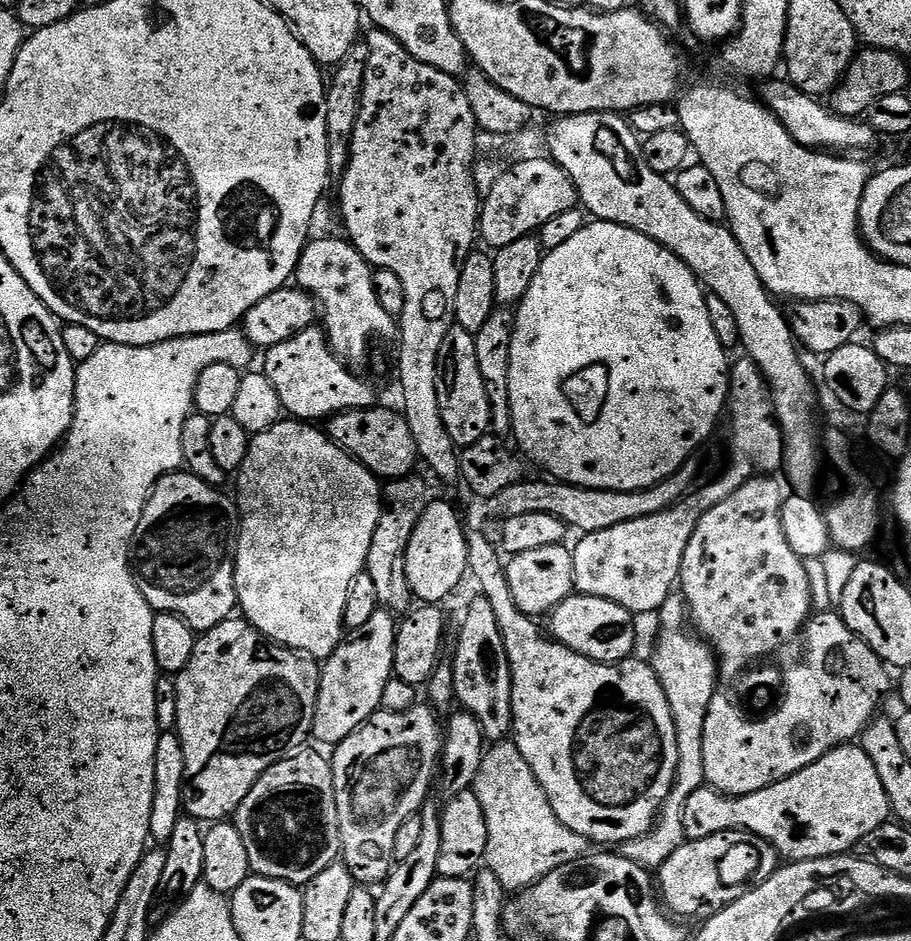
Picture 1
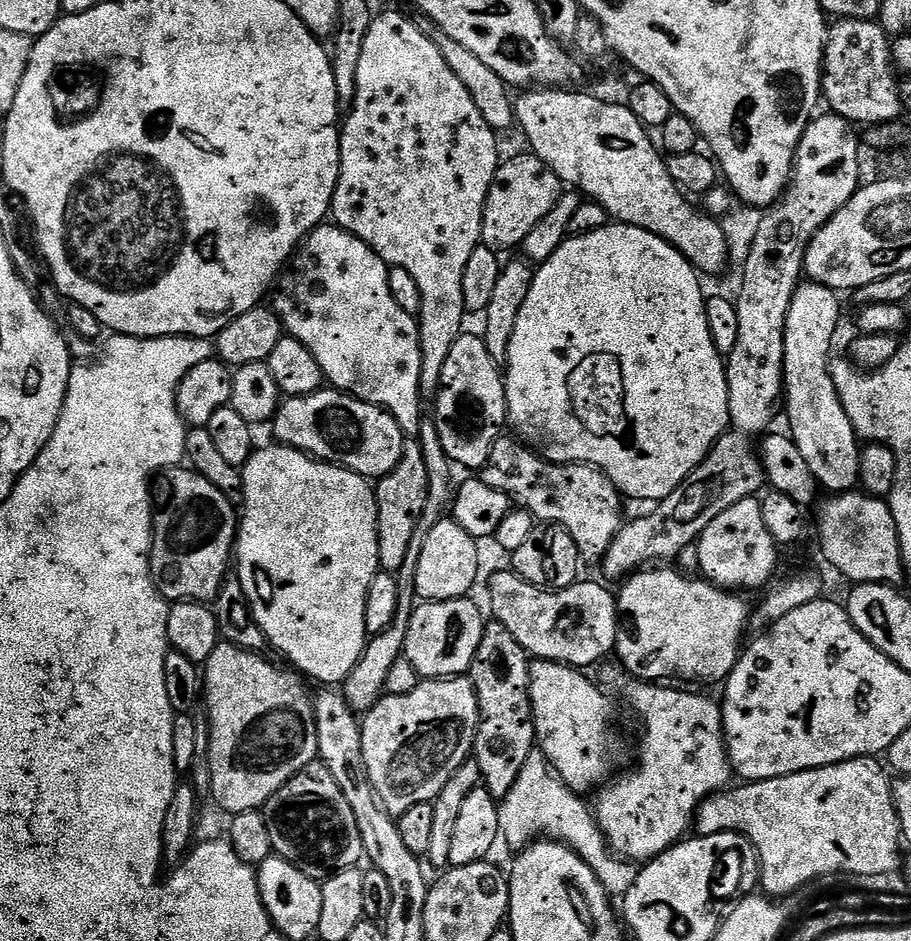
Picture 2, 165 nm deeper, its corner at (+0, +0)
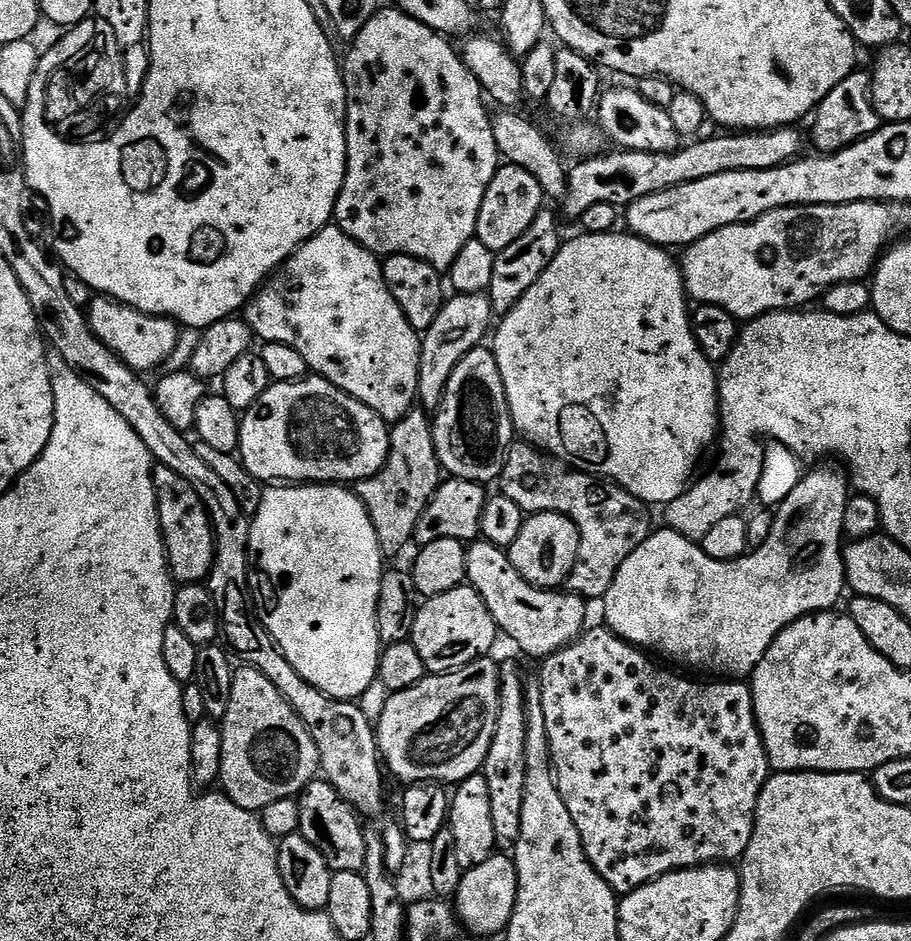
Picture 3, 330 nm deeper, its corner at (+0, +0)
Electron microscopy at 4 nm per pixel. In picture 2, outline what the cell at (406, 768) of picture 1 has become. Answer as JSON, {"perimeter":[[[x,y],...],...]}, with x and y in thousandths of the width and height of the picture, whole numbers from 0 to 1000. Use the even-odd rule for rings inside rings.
{"perimeter":[[[513,717],[498,718],[495,723],[462,722],[461,728],[450,733],[450,738],[418,740],[413,749],[403,753],[401,761],[404,762],[398,762],[395,770],[397,806],[417,858],[431,869],[446,865],[450,857],[477,850],[485,835],[490,835],[496,824],[519,802],[523,773],[527,766],[525,742]]]}

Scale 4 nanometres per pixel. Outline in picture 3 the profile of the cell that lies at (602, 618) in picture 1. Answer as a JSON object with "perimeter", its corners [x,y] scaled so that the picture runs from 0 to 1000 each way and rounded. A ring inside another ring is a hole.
{"perimeter":[[[530,572],[515,577],[513,584],[513,620],[529,635],[529,640],[533,640],[533,648],[538,648],[546,668],[552,675],[554,672],[577,696],[600,699],[607,697],[613,691],[617,691],[623,684],[628,684],[637,679],[643,664],[647,662],[647,660],[644,661],[647,643],[640,633],[630,633],[622,627],[598,627],[586,624],[582,618],[577,618],[577,614],[573,614],[573,610],[569,610],[569,606],[564,606],[564,601],[560,597],[554,583],[548,582],[547,579],[540,578]]]}

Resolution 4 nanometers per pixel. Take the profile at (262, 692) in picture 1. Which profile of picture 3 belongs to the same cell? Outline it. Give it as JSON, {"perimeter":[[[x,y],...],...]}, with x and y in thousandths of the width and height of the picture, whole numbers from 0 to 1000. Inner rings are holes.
{"perimeter":[[[260,709],[257,713],[257,725],[252,729],[252,751],[248,753],[241,769],[244,776],[244,823],[239,833],[246,845],[250,846],[266,861],[285,865],[290,859],[306,849],[328,847],[338,832],[348,828],[352,819],[349,793],[336,776],[332,763],[305,738],[305,729],[292,721],[282,710]]]}

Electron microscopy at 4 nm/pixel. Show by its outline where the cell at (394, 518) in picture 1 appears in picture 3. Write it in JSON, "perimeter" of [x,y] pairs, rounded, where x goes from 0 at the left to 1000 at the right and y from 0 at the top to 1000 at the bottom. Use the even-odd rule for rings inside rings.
{"perimeter":[[[464,436],[448,438],[428,455],[426,486],[422,498],[405,510],[396,510],[389,522],[406,546],[406,555],[415,567],[417,586],[423,592],[435,591],[449,577],[453,577],[459,550],[474,532],[475,525],[485,513],[483,489],[479,486],[479,471],[474,464],[475,447]]]}

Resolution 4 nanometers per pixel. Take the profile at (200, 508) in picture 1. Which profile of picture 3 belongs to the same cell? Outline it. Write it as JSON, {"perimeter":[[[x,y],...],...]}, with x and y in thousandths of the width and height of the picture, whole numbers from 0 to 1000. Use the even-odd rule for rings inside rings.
{"perimeter":[[[168,496],[167,511],[176,547],[176,564],[180,567],[180,588],[184,590],[184,606],[190,617],[198,623],[227,617],[237,596],[237,570],[222,529],[213,525],[213,516],[209,516],[204,508],[195,508],[195,504],[186,497]]]}

